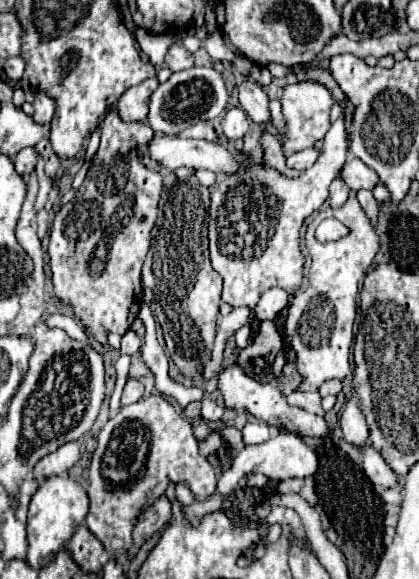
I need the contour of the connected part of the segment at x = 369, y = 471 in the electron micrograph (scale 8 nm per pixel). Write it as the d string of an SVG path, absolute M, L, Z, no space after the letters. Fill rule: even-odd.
M364 447L360 449L360 453L364 457L363 473L370 480L377 494L398 485L398 477L394 475L394 471L388 467L388 463L382 459L378 451L374 451L372 447Z

